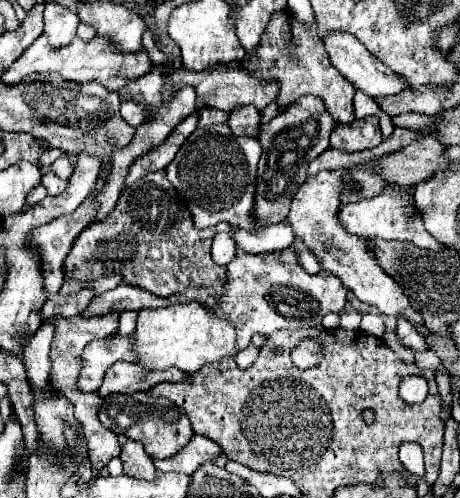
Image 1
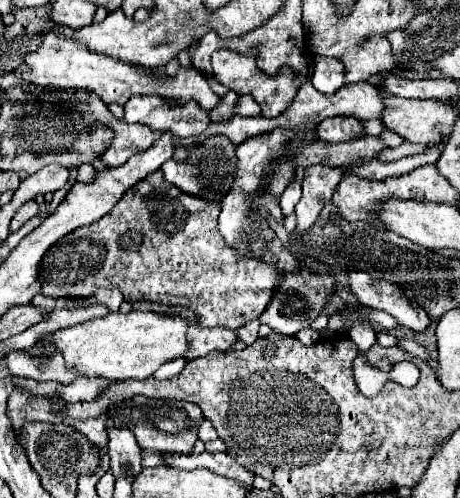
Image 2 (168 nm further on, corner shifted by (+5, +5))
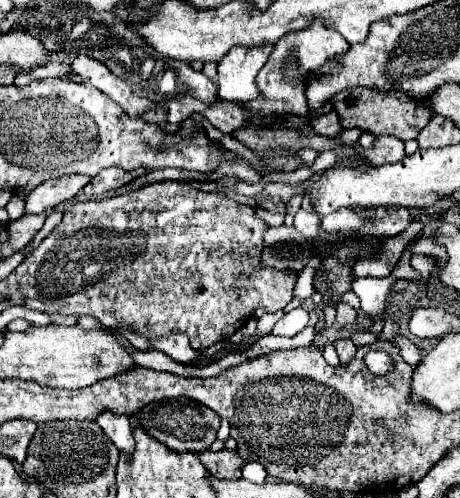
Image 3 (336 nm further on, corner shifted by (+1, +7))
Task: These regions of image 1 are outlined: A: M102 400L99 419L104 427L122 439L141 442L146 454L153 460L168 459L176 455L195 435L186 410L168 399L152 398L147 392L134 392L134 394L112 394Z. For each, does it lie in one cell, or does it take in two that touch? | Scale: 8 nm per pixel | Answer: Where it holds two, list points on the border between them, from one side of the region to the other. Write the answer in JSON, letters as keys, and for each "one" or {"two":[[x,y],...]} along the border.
{"A":"one"}

